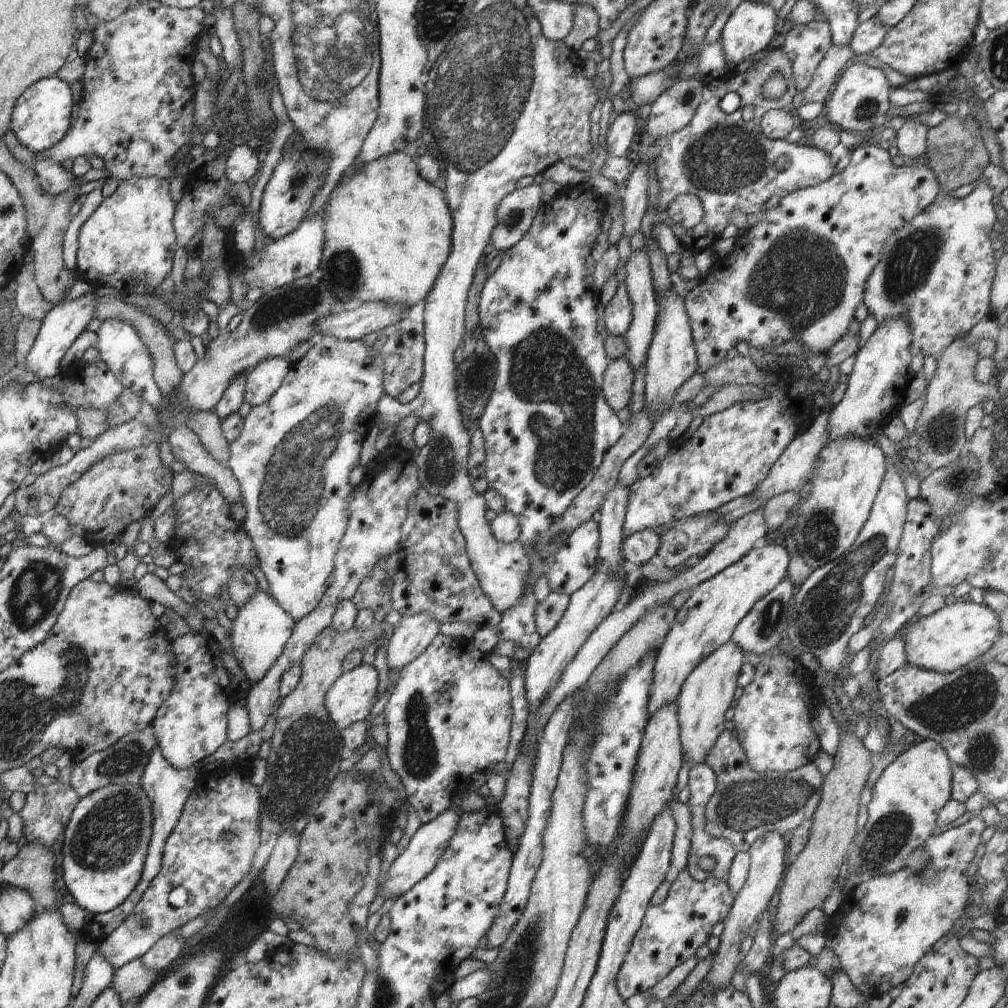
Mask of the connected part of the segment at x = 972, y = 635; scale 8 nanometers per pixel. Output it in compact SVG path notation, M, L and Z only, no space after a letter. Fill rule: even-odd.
M967 599L944 605L933 615L908 622L900 637L906 645L908 665L948 674L956 672L976 659L980 660L1000 637L999 626L997 614L991 608Z

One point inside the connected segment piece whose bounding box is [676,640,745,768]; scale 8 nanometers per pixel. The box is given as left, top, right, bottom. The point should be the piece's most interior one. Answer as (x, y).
(707, 693)

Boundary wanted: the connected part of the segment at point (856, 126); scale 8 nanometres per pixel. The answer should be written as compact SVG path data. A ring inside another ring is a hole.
M864 63L852 64L843 71L826 102L829 124L836 124L845 131L868 136L872 130L879 128L885 120L886 111L891 107L888 96L891 86L879 68Z

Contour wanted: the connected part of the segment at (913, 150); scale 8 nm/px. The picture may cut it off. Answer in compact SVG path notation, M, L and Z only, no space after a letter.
M909 120L897 130L893 144L907 161L916 161L926 154L926 135L930 127L919 121Z

